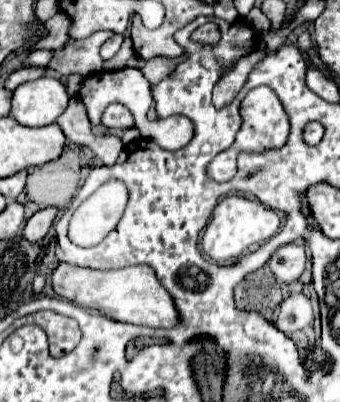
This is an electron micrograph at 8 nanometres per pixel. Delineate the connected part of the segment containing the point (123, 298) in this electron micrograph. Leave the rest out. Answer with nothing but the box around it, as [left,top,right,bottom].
[52,263,180,329]

